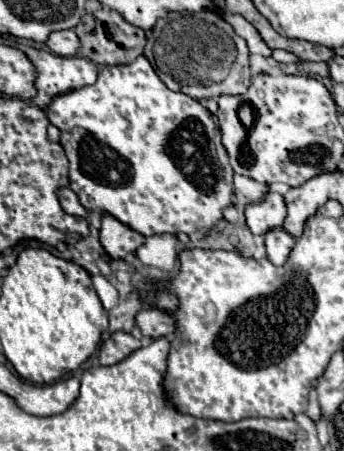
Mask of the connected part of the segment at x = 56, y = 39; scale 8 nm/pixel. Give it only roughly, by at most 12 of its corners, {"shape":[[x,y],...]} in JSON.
{"shape":[[73,30],[51,32],[45,46],[59,56],[75,56]]}

